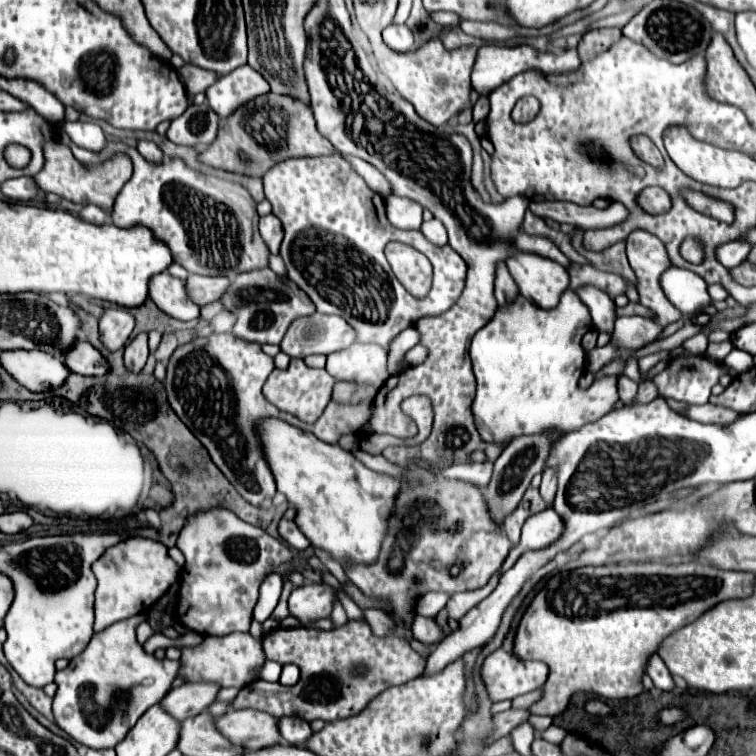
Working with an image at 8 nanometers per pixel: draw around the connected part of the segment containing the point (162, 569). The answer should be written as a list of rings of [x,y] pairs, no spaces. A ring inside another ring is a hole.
[[[126,539],[110,549],[94,561],[92,565],[94,577],[98,581],[96,587],[96,623],[94,631],[102,631],[116,621],[128,619],[138,613],[146,613],[168,589],[178,581],[180,567],[168,557],[168,549],[152,539]]]

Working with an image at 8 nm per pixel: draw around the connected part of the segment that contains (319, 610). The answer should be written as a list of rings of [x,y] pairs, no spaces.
[[[308,583],[292,591],[288,601],[290,615],[294,615],[300,623],[328,617],[332,613],[332,601],[334,601],[334,589],[330,585]]]

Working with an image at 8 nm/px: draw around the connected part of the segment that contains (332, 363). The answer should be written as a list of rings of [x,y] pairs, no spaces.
[[[354,343],[342,351],[330,353],[326,371],[340,381],[358,381],[383,385],[391,376],[387,369],[387,352],[374,343]]]

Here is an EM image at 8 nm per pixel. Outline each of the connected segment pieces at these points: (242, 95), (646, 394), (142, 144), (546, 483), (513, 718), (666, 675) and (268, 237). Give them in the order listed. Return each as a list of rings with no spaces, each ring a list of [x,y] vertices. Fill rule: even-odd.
[[[242,65],[208,87],[206,97],[208,105],[218,113],[218,117],[226,119],[238,107],[256,99],[258,95],[266,95],[268,91],[270,87],[258,71],[254,71],[250,65]]]
[[[642,381],[638,387],[638,403],[650,403],[658,397],[658,387],[652,381]]]
[[[138,141],[138,151],[142,157],[146,157],[148,161],[156,161],[160,163],[164,159],[164,153],[158,149],[158,145],[154,145],[152,141]]]
[[[546,471],[546,473],[542,475],[540,493],[542,493],[542,499],[546,501],[546,505],[552,507],[552,503],[554,503],[554,495],[556,495],[556,477],[554,477],[550,471]]]
[[[508,709],[504,713],[498,713],[494,715],[494,721],[496,721],[496,731],[492,735],[492,739],[500,739],[500,737],[506,737],[512,733],[512,729],[516,729],[518,725],[526,723],[530,719],[530,711],[528,709]]]
[[[654,655],[650,657],[648,665],[646,665],[646,675],[654,681],[654,685],[662,691],[672,691],[676,685],[674,685],[674,679],[668,671],[668,667],[664,665],[664,661],[660,659],[660,655]]]
[[[274,215],[260,217],[260,235],[262,235],[264,243],[268,245],[270,253],[278,253],[280,243],[282,243],[282,235],[284,235],[278,217],[274,217]]]

